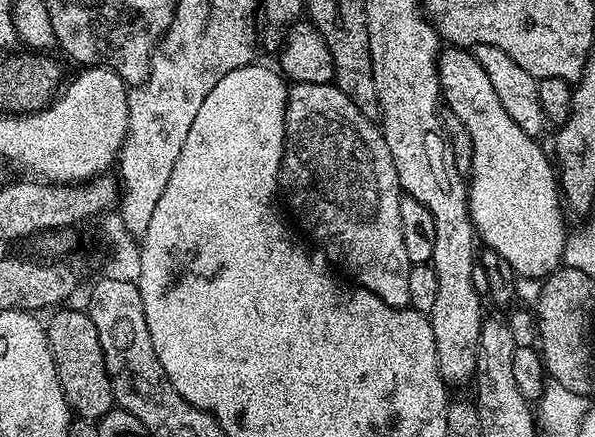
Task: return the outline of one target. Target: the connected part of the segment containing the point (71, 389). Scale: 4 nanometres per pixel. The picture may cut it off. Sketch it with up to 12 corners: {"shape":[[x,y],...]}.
{"shape":[[88,310],[45,327],[69,410],[96,421],[113,390]]}

